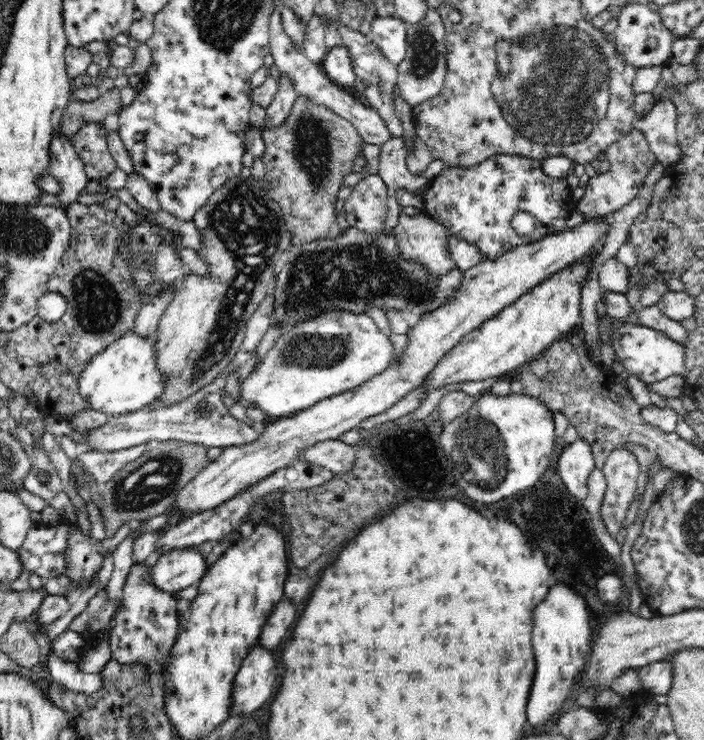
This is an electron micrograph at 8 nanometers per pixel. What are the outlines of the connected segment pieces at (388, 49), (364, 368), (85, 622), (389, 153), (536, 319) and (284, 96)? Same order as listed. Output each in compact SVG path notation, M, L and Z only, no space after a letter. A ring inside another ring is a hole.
M375 17L368 33L378 48L394 63L406 58L408 23L397 17Z
M326 312L315 320L295 326L283 332L276 344L264 358L263 364L247 378L242 390L245 406L255 402L270 419L281 419L310 408L320 400L328 399L336 394L343 394L373 380L376 374L382 374L395 360L394 346L377 325L366 314L351 312Z
M103 587L90 598L84 610L72 619L68 628L82 637L82 654L90 648L96 648L98 642L112 630L117 606L118 600L113 600L108 595L108 589Z
M392 137L388 142L384 142L381 146L379 176L387 187L387 202L392 202L392 194L398 188L406 188L409 192L419 191L425 184L428 184L428 179L415 177L405 163L407 155L406 141L404 137Z
M596 249L580 262L552 274L546 282L538 284L528 294L503 308L500 314L464 336L424 377L424 382L419 386L424 397L446 386L482 382L524 367L540 357L556 341L560 341L574 326L582 324L579 286L587 275L585 262L595 252Z
M280 72L277 78L277 91L272 102L265 108L265 126L280 126L287 120L294 101L298 96L292 79L286 73Z

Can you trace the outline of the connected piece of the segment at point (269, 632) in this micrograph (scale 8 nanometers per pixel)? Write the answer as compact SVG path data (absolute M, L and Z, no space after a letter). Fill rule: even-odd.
M280 600L274 606L266 626L261 630L260 640L262 640L262 645L266 649L272 650L284 638L288 628L294 624L296 616L298 616L298 604L292 602L292 600Z

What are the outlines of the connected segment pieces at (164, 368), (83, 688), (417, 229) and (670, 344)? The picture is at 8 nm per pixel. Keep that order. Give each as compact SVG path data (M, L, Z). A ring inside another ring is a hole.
M241 175L229 178L220 185L191 220L198 229L200 244L194 249L196 256L202 260L207 272L204 275L188 272L176 288L172 302L160 317L157 331L158 367L164 375L167 388L164 395L155 401L153 407L171 405L206 384L232 362L236 350L240 349L247 332L248 320L274 286L274 274L281 268L284 256L289 249L291 232L286 226L284 213L280 205L270 197L263 180L253 175L247 178Z
M52 645L48 647L45 666L56 683L75 693L93 693L100 688L101 678L98 673L84 672L80 669L78 660L70 661L58 657Z
M425 210L412 216L400 215L394 229L394 236L398 241L398 245L400 245L402 255L406 259L420 261L434 275L444 274L456 269L456 261L454 261L452 251L450 251L450 236L452 236L453 232L434 220Z
M622 325L612 331L612 336L616 356L627 371L642 383L650 386L672 376L681 376L686 379L688 368L685 364L685 348L682 344L666 337L664 333L643 325Z

